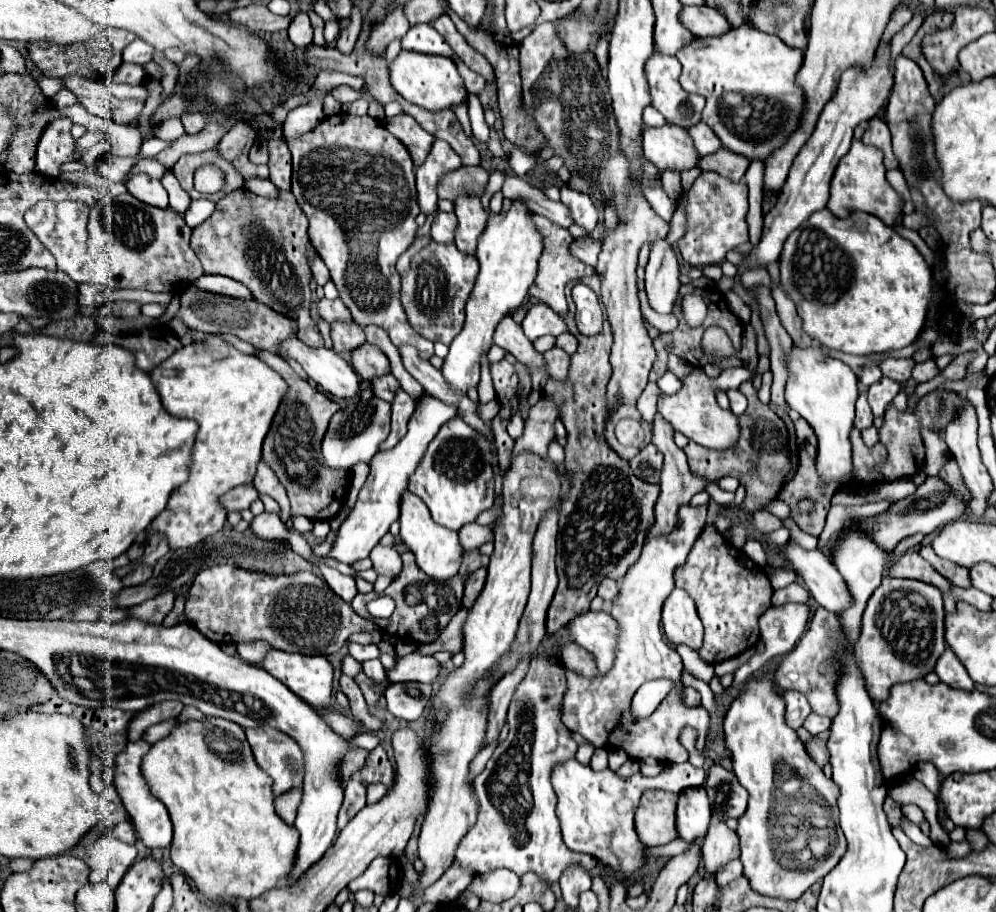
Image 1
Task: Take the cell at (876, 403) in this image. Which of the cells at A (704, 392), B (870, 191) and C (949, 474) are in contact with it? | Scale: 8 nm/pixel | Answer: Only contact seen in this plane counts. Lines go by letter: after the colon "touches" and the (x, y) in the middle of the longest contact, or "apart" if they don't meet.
A: apart
B: apart
C: apart

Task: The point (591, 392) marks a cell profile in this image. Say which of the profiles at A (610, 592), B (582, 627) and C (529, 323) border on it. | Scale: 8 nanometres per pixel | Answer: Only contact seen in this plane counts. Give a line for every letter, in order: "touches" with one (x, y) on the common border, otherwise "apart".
A: touches (603, 579)
B: touches (576, 614)
C: touches (564, 323)

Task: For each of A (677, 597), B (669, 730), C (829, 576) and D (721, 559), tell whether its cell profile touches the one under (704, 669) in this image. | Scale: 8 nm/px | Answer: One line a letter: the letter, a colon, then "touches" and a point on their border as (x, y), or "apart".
A: touches (686, 645)
B: touches (680, 657)
C: apart
D: touches (703, 659)

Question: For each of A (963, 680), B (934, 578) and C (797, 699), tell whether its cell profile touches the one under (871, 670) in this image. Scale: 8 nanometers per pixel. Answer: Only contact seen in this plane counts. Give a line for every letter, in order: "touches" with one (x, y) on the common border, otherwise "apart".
A: touches (938, 658)
B: touches (916, 579)
C: apart

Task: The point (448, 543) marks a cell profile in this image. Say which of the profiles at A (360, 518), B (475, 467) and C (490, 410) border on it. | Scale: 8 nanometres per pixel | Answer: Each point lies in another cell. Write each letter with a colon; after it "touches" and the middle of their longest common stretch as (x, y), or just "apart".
A: touches (399, 504)
B: touches (430, 512)
C: apart

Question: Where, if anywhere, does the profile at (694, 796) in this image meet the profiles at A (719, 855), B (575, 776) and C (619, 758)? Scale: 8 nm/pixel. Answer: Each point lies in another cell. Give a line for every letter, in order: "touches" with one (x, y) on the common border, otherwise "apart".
A: touches (708, 828)
B: touches (690, 787)
C: apart

